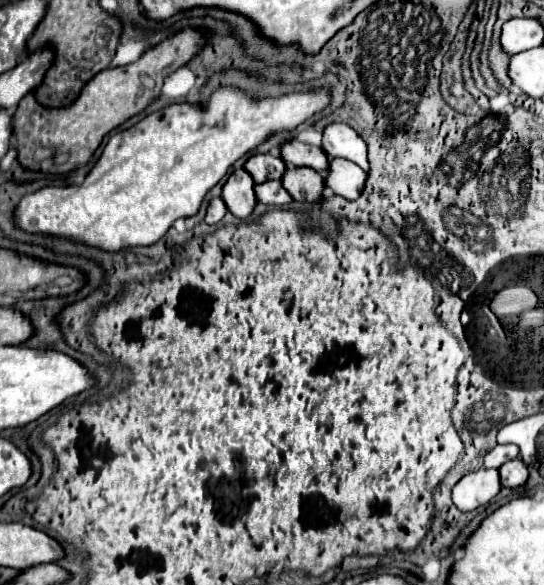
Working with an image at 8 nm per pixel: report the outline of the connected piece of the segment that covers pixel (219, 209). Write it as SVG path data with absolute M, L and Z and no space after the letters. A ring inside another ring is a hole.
M212 199L210 203L208 203L208 211L206 211L206 223L208 225L216 225L222 217L224 217L224 213L226 213L226 205L224 205L224 201L222 199Z

